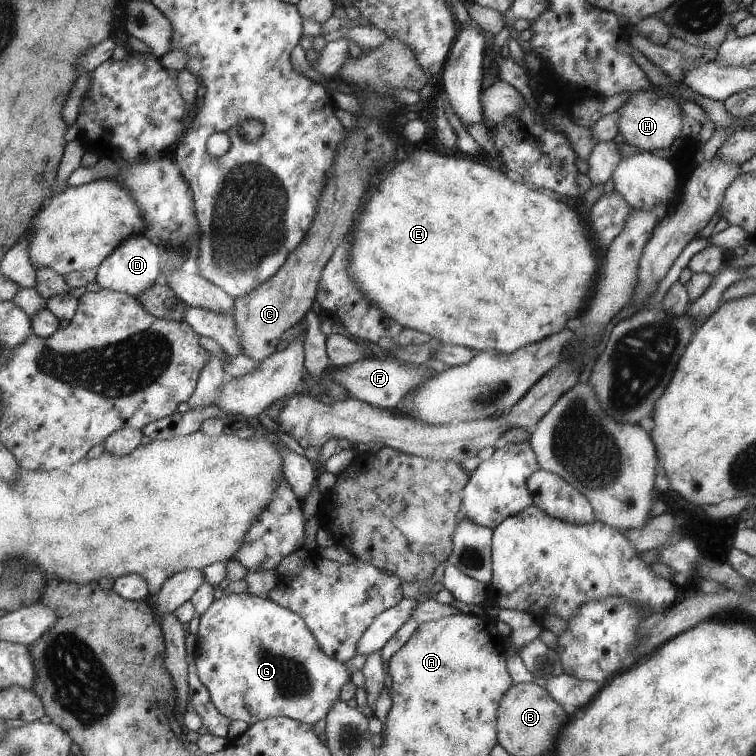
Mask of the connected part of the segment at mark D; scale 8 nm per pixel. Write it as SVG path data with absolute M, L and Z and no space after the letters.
M132 232L99 265L95 282L100 284L101 289L114 290L136 297L151 288L152 284L159 282L161 272L160 253L159 247L148 240L143 233Z

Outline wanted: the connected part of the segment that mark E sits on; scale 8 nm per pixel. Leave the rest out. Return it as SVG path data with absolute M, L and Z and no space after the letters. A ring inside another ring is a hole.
M419 145L412 147L408 158L402 158L394 163L386 172L384 182L376 186L376 192L372 192L371 200L357 210L357 219L354 219L353 226L348 232L352 236L352 246L346 254L348 262L346 266L352 284L356 284L356 288L370 304L378 306L390 320L398 322L404 328L427 333L432 339L441 343L470 348L476 352L496 350L512 354L528 344L534 344L546 336L561 332L570 318L570 312L582 306L588 294L588 286L598 270L596 250L588 238L588 230L584 228L578 212L568 204L564 204L562 200L552 198L546 189L528 188L526 183L514 182L514 179L510 180L500 170L488 168L470 158L444 156L421 147Z

